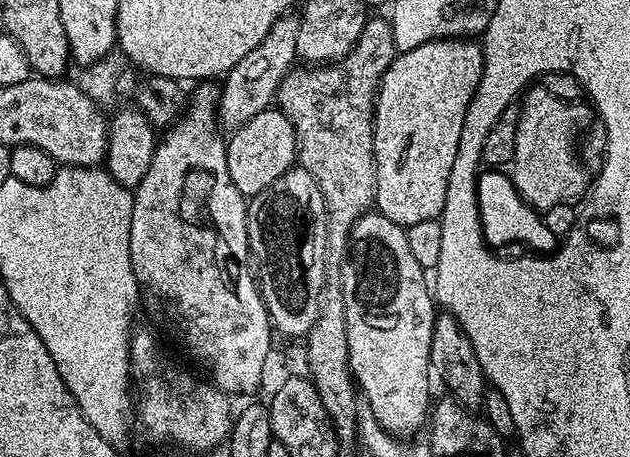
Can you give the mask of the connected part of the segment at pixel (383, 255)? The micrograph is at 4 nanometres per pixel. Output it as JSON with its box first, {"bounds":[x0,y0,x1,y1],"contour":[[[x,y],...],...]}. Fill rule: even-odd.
{"bounds":[339,210,437,438],"contour":[[[378,210],[366,212],[351,231],[351,242],[347,246],[347,258],[343,262],[343,271],[339,277],[343,287],[343,301],[345,302],[345,326],[347,327],[347,367],[351,369],[358,391],[362,399],[369,407],[369,414],[374,417],[387,433],[396,438],[411,436],[419,427],[426,425],[429,413],[433,407],[431,400],[431,380],[433,384],[433,369],[431,366],[431,343],[433,342],[433,326],[437,315],[437,301],[429,287],[429,276],[424,268],[417,266],[413,254],[409,250],[409,238],[402,224],[394,224],[389,218],[385,218]]]}

